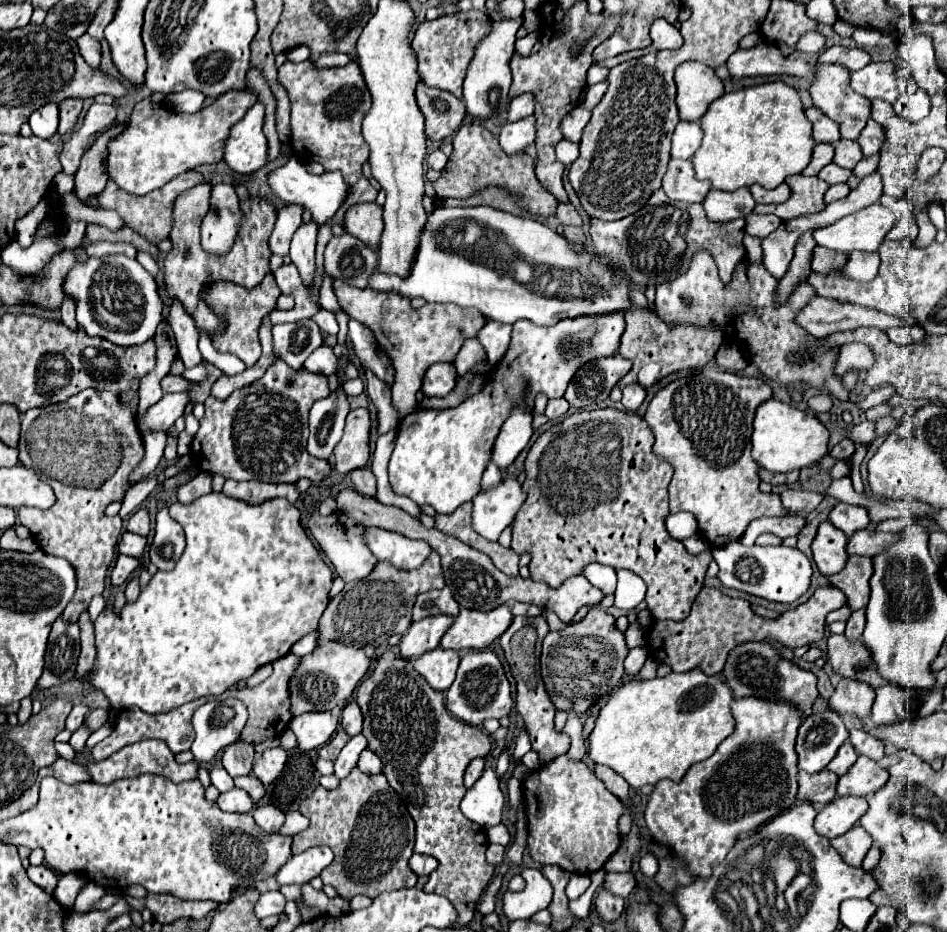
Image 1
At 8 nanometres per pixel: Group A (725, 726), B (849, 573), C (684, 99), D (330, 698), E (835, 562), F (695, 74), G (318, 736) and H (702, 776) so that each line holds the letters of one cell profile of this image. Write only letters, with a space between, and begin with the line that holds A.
A
B
C F
D
E
G
H

